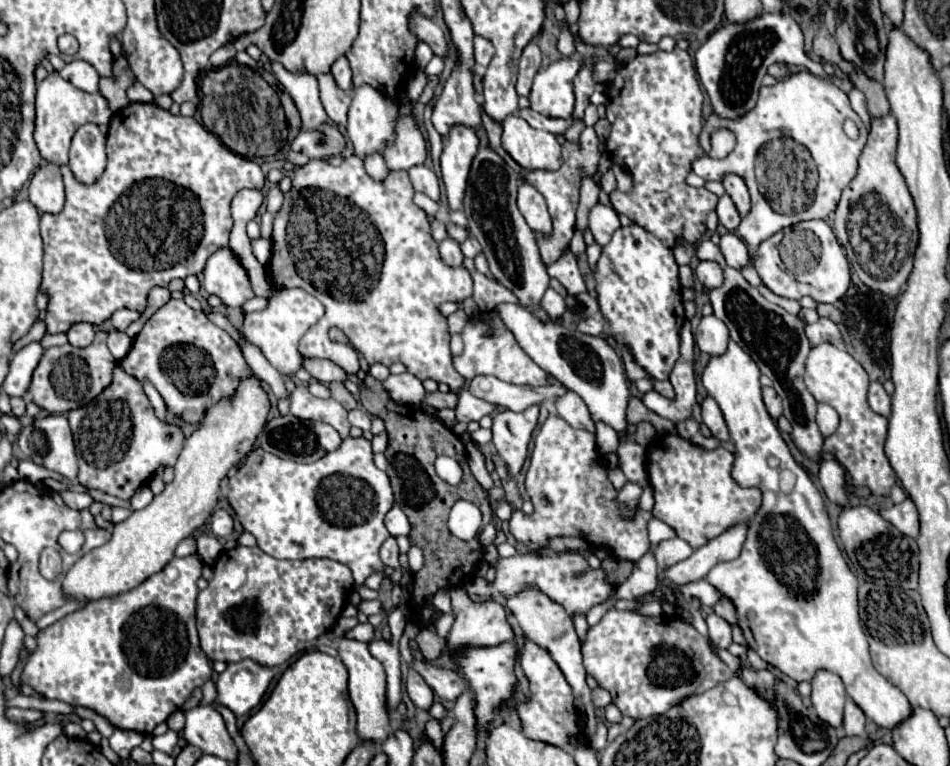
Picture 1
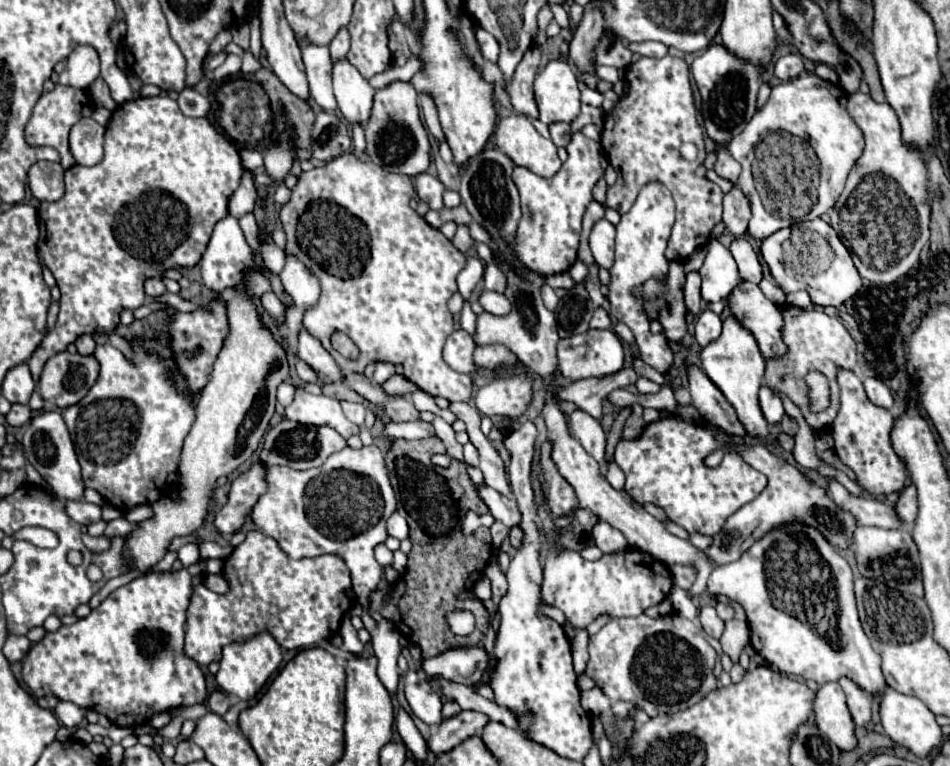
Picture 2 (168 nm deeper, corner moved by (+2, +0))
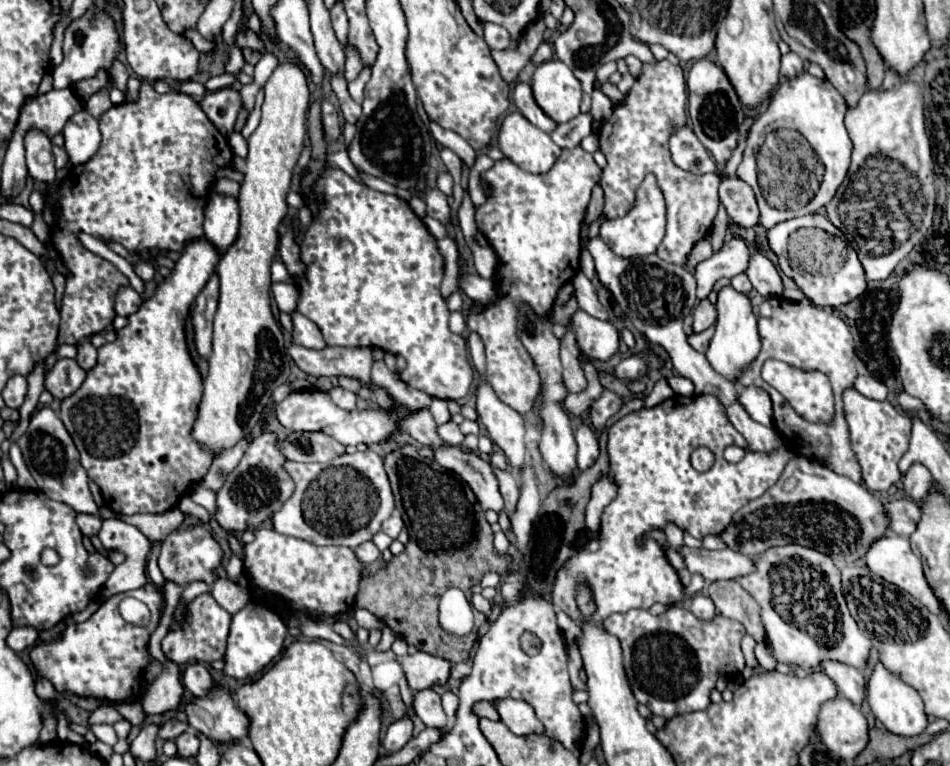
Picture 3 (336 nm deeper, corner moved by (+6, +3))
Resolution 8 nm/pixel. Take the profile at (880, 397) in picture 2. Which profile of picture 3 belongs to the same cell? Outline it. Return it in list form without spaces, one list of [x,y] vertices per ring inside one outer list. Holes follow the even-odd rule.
[[[859,376],[855,380],[853,388],[857,388],[863,396],[873,398],[873,400],[885,400],[887,398],[887,386],[875,378],[869,378],[869,376]]]

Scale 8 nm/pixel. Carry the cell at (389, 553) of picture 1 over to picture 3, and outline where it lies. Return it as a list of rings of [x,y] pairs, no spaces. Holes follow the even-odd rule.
[[[363,542],[363,544],[355,550],[355,554],[357,554],[357,558],[359,558],[363,564],[371,564],[371,562],[375,562],[375,560],[381,556],[379,548],[377,548],[373,542]]]

